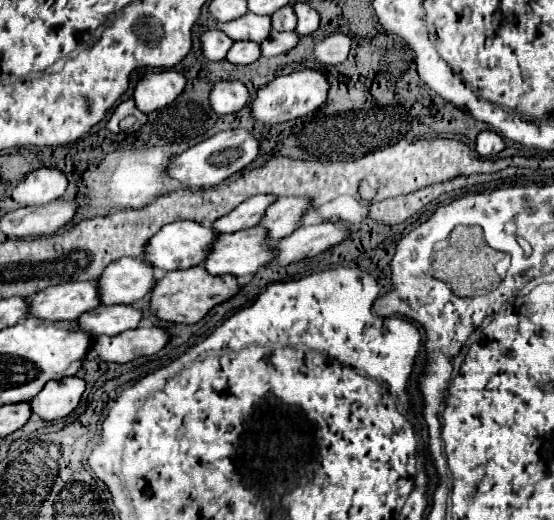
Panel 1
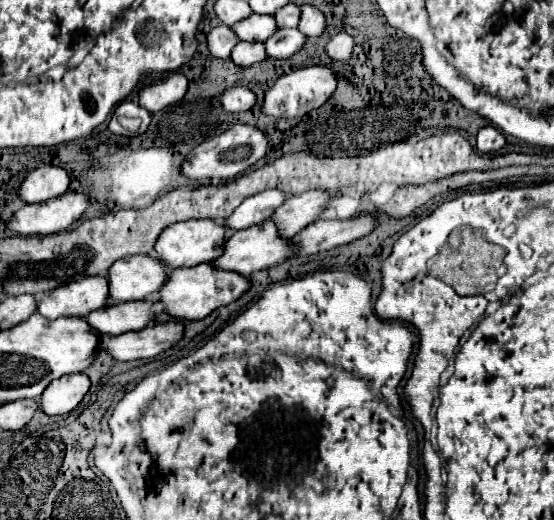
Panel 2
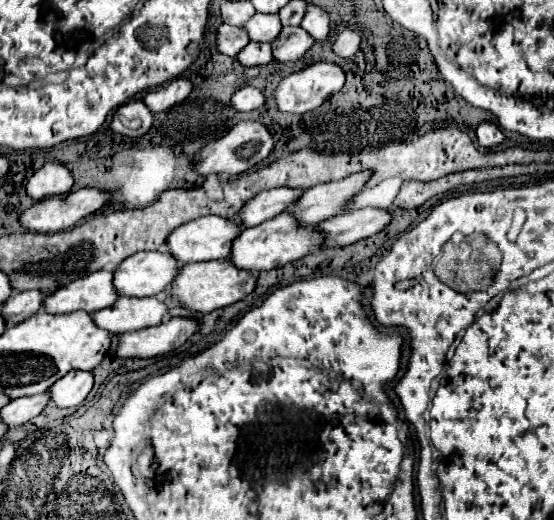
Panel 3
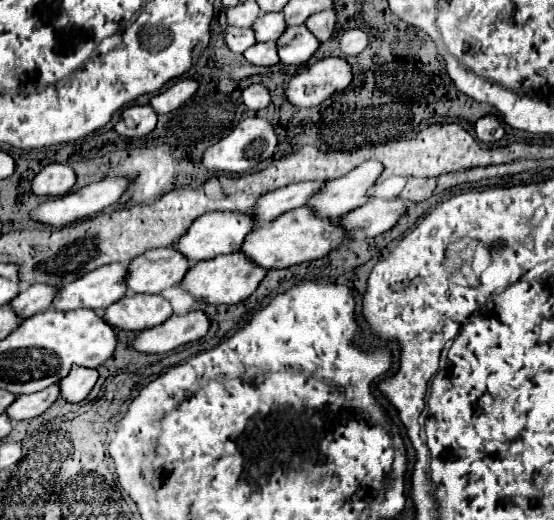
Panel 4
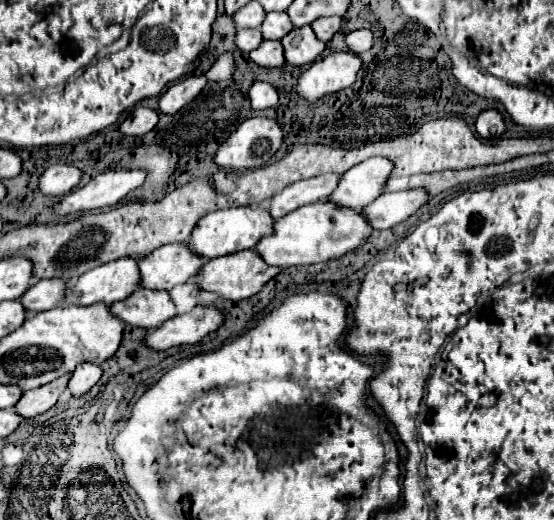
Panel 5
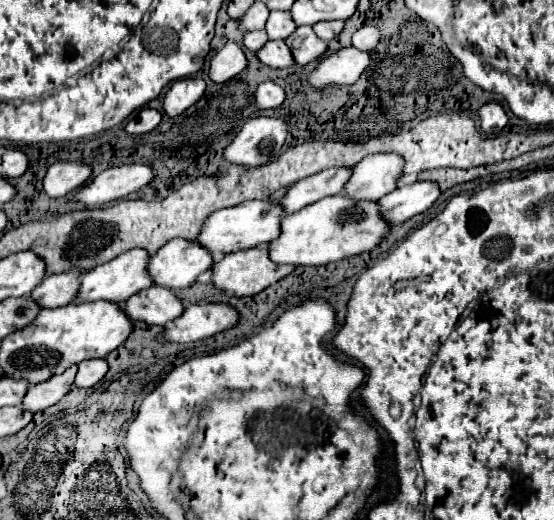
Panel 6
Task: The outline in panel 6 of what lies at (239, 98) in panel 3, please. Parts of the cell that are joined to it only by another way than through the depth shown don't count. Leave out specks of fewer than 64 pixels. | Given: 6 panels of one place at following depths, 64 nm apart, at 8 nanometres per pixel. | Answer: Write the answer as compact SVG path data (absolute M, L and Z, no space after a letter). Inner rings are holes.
M264 82L264 84L260 84L258 90L256 90L256 102L258 102L258 108L260 108L260 110L278 108L284 100L286 100L284 88L280 88L280 86L274 84L274 82Z

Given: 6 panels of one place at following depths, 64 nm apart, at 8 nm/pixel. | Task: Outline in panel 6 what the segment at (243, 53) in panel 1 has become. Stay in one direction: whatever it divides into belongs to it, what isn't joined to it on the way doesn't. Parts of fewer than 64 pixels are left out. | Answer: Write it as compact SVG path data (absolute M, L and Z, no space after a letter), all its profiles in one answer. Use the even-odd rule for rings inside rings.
M284 40L268 42L262 50L258 50L258 58L260 58L260 62L264 62L264 64L268 64L272 68L288 68L288 66L296 64L292 60L290 48L286 46Z

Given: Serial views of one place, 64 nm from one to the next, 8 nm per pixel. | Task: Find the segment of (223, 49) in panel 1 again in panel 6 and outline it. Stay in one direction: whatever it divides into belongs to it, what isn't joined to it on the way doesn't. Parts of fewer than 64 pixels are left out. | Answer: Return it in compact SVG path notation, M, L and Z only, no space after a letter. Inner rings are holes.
M264 30L248 32L248 34L244 36L244 44L246 44L246 48L248 48L248 50L254 50L254 52L258 52L266 42L268 42L268 34L266 34Z

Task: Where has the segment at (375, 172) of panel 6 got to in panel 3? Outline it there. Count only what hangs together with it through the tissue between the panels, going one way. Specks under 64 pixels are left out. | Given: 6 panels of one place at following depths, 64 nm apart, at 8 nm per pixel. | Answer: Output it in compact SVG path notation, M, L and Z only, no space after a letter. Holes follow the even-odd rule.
M364 170L336 182L326 182L326 184L318 184L316 188L308 188L302 194L302 198L288 208L288 212L296 214L306 226L320 224L346 210L350 200L364 188L370 176L372 170Z

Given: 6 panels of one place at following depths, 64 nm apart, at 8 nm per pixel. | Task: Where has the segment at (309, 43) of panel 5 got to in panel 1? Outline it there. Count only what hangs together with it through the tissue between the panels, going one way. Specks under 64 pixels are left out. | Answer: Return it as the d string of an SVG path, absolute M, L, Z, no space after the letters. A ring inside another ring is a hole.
M292 30L292 32L272 32L268 36L268 40L264 40L260 44L262 48L262 56L270 58L270 56L278 56L278 54L286 54L288 50L292 50L296 44L298 44L298 32Z

